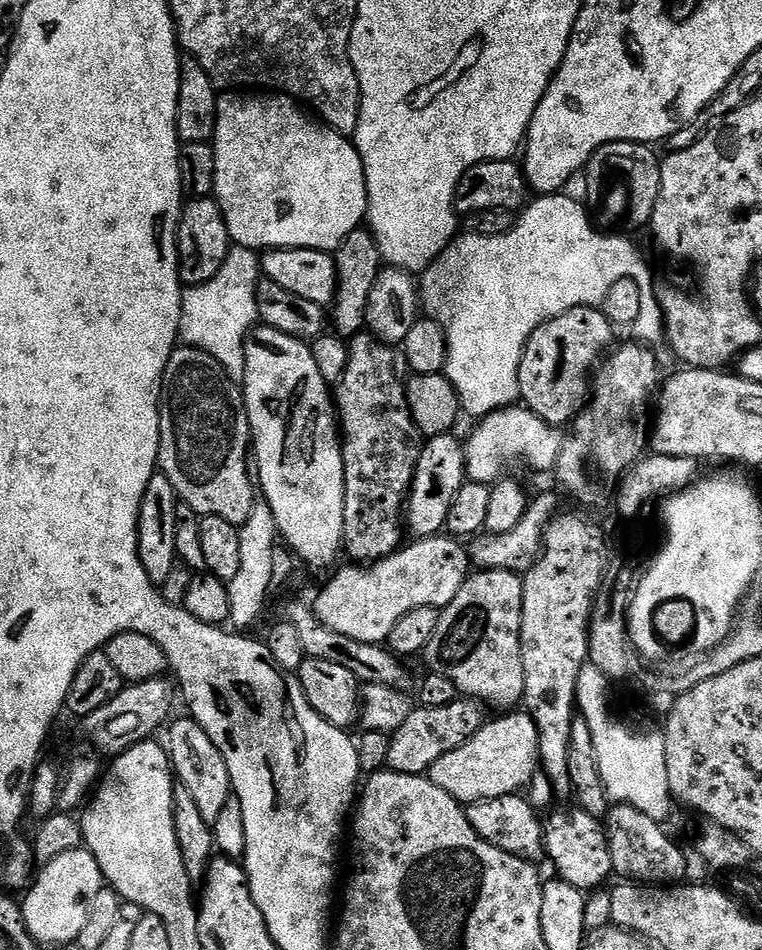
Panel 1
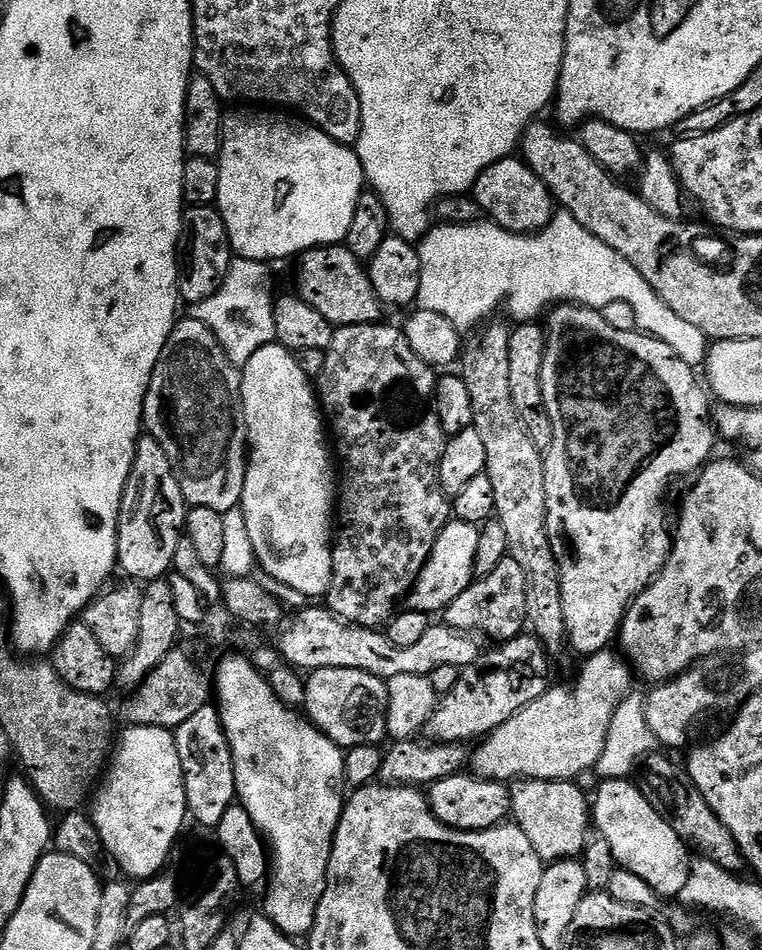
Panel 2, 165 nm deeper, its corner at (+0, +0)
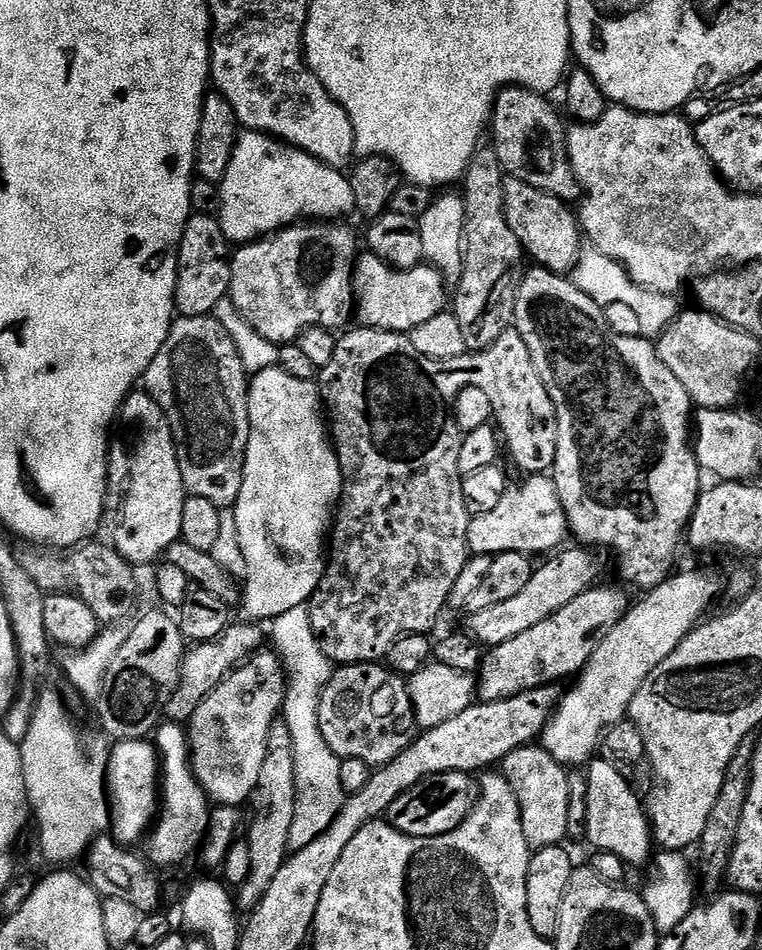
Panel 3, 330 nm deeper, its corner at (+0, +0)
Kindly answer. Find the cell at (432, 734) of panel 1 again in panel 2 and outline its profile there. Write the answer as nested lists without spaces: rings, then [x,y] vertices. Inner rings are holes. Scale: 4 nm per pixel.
[[[521,634],[497,648],[500,648],[497,652],[485,651],[480,659],[462,669],[458,686],[454,686],[450,694],[439,697],[434,714],[423,731],[433,745],[479,741],[498,730],[502,722],[514,718],[522,706],[548,692],[553,683],[554,665],[548,651],[535,636]]]

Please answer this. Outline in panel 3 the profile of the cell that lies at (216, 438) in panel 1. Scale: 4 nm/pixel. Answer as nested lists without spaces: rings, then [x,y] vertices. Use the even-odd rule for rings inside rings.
[[[215,315],[199,316],[198,318],[180,316],[179,318],[173,319],[170,334],[166,338],[166,342],[162,342],[162,350],[158,350],[158,354],[152,359],[150,366],[145,370],[142,377],[143,387],[146,389],[148,395],[154,398],[154,402],[158,402],[158,406],[162,406],[162,414],[166,414],[166,422],[170,422],[170,430],[176,443],[178,466],[182,470],[182,482],[184,483],[185,493],[189,496],[207,498],[209,502],[214,502],[214,506],[218,506],[222,510],[231,509],[235,505],[238,494],[242,490],[244,459],[246,458],[248,439],[250,438],[250,410],[248,409],[249,383],[250,376],[249,373],[244,371],[242,358],[238,354],[238,346],[234,346],[230,334],[226,334],[226,326],[222,326],[222,322],[218,322]]]

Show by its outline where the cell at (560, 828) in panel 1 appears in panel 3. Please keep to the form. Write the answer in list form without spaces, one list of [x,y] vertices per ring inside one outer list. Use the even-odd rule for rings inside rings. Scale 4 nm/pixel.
[[[525,746],[514,750],[502,762],[502,774],[518,798],[522,830],[529,848],[554,848],[569,839],[567,823],[570,809],[569,769],[556,761],[543,746]]]

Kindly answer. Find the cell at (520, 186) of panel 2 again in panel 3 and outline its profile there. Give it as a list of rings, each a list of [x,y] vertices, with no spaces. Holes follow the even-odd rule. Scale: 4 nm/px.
[[[508,176],[504,181],[506,198],[506,222],[510,222],[510,230],[518,234],[518,242],[522,242],[525,253],[532,256],[537,265],[557,274],[571,274],[580,261],[582,251],[582,229],[575,211],[572,212],[565,201],[557,196],[546,194],[518,178]]]

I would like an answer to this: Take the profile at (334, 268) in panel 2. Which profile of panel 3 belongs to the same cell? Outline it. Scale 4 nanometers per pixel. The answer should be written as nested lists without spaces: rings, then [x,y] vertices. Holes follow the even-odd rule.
[[[361,251],[352,275],[354,316],[365,328],[410,334],[422,322],[430,322],[450,304],[450,284],[444,275],[425,262],[417,268],[391,268],[372,252]]]

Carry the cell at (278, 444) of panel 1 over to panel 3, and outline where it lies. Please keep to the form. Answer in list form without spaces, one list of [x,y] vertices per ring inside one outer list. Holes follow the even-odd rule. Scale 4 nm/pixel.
[[[278,366],[270,370],[257,372],[251,377],[248,386],[248,409],[250,410],[250,438],[248,439],[248,449],[244,459],[242,490],[238,494],[234,505],[236,525],[238,526],[238,542],[242,546],[242,558],[246,558],[246,566],[242,570],[242,604],[244,600],[244,612],[248,615],[245,617],[249,621],[271,622],[276,616],[285,614],[288,610],[307,605],[313,594],[315,594],[316,587],[320,585],[326,563],[326,537],[329,535],[334,513],[337,511],[340,497],[344,491],[344,479],[340,473],[340,463],[330,439],[329,429],[326,427],[324,420],[324,424],[320,421],[320,412],[322,416],[321,394],[319,387],[313,381],[290,378],[290,374],[286,374]]]

